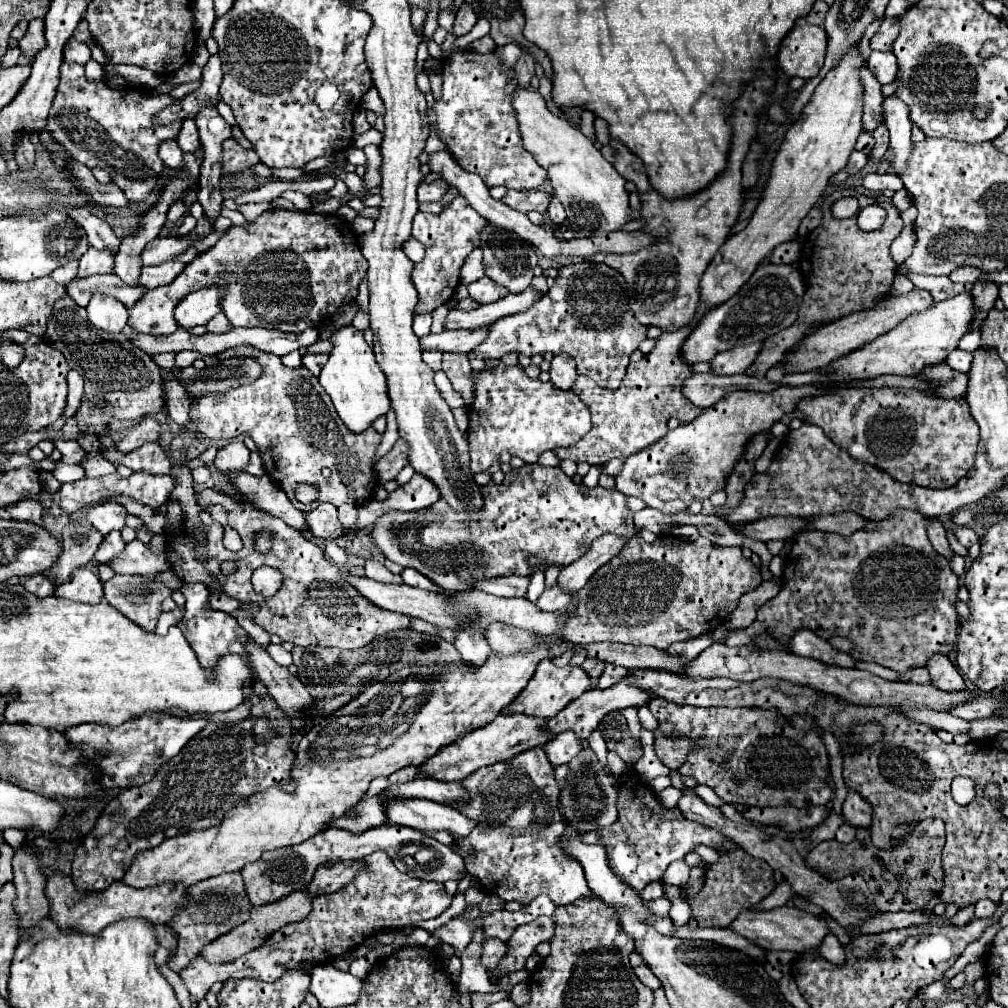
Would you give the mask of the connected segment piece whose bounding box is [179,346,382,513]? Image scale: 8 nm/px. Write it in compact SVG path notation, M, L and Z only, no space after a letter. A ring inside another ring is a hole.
M238 346L220 354L220 358L228 356L254 356L262 366L262 376L250 386L240 386L228 394L210 394L194 400L194 408L190 412L192 424L179 433L206 430L206 436L216 436L220 440L232 440L242 434L250 436L260 450L268 476L280 484L290 502L304 513L314 510L321 503L340 506L346 502L362 506L378 486L372 460L382 442L382 434L376 432L374 426L362 434L350 432L334 412L330 396L326 396L324 388L318 384L318 378L308 368L286 368L280 356L250 346ZM322 466L328 466L332 476L320 482ZM298 482L310 482L317 486L318 499L312 504L298 502L294 494L294 486Z

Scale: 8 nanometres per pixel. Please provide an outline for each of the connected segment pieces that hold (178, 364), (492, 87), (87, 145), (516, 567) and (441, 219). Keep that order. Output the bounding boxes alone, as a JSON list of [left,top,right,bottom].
[[174,350,202,370],[430,48,548,190],[48,62,182,202],[370,464,634,592],[412,196,488,314]]

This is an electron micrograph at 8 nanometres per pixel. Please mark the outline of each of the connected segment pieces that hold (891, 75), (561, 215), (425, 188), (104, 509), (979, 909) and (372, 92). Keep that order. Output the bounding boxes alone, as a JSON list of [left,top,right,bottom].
[[866,50,898,84],[548,194,566,224],[418,180,450,202],[68,502,126,536],[976,900,1000,918],[362,86,384,118]]

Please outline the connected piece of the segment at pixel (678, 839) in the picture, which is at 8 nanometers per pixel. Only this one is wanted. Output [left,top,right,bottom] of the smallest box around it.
[582,772,738,926]

